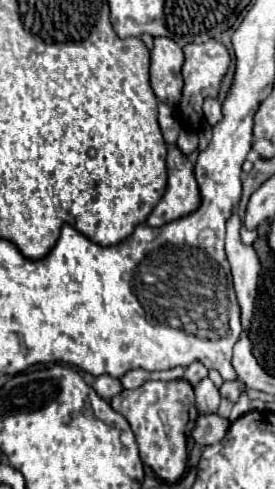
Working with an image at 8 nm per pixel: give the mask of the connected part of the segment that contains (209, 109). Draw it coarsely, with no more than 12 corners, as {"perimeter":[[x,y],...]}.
{"perimeter":[[205,98],[205,120],[215,126],[221,114],[221,102]]}

